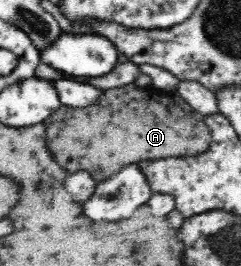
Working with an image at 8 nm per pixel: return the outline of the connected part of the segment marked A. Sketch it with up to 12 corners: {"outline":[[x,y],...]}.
{"outline":[[131,83],[44,122],[65,171],[209,151],[171,92]]}

